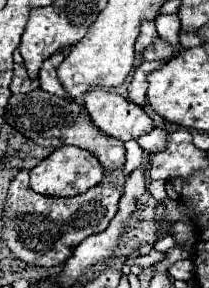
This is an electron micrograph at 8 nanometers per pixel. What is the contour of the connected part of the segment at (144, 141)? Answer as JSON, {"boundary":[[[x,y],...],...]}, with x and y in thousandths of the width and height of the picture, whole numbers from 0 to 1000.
{"boundary":[[[737,448],[737,455],[718,455],[708,469],[679,469],[670,483],[660,483],[660,503],[718,538],[718,531],[746,531],[746,524],[766,524],[766,517],[785,517],[794,510],[794,476],[804,476],[804,462],[785,455],[785,448]]]}

